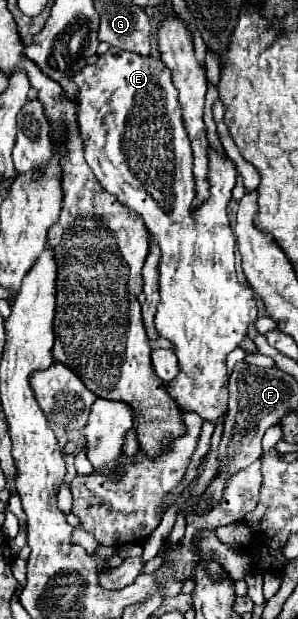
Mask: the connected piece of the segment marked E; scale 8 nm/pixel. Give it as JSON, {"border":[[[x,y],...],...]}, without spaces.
{"border":[[[110,50],[102,54],[98,62],[80,70],[80,74],[76,74],[72,80],[78,86],[78,124],[88,166],[106,192],[114,194],[120,204],[132,208],[144,218],[150,240],[156,242],[162,252],[158,266],[162,300],[158,304],[154,324],[160,336],[174,344],[180,364],[180,374],[166,384],[166,390],[182,410],[194,410],[204,420],[216,422],[216,418],[226,412],[228,402],[228,390],[224,388],[226,356],[240,346],[240,342],[246,338],[248,326],[258,318],[254,290],[248,284],[240,284],[236,278],[236,240],[226,214],[226,206],[232,198],[232,188],[238,178],[236,164],[224,152],[208,146],[210,196],[204,200],[204,204],[194,208],[192,202],[196,200],[196,190],[192,174],[192,148],[182,126],[180,102],[172,82],[172,72],[162,64],[160,58],[140,56],[128,50]]]}

